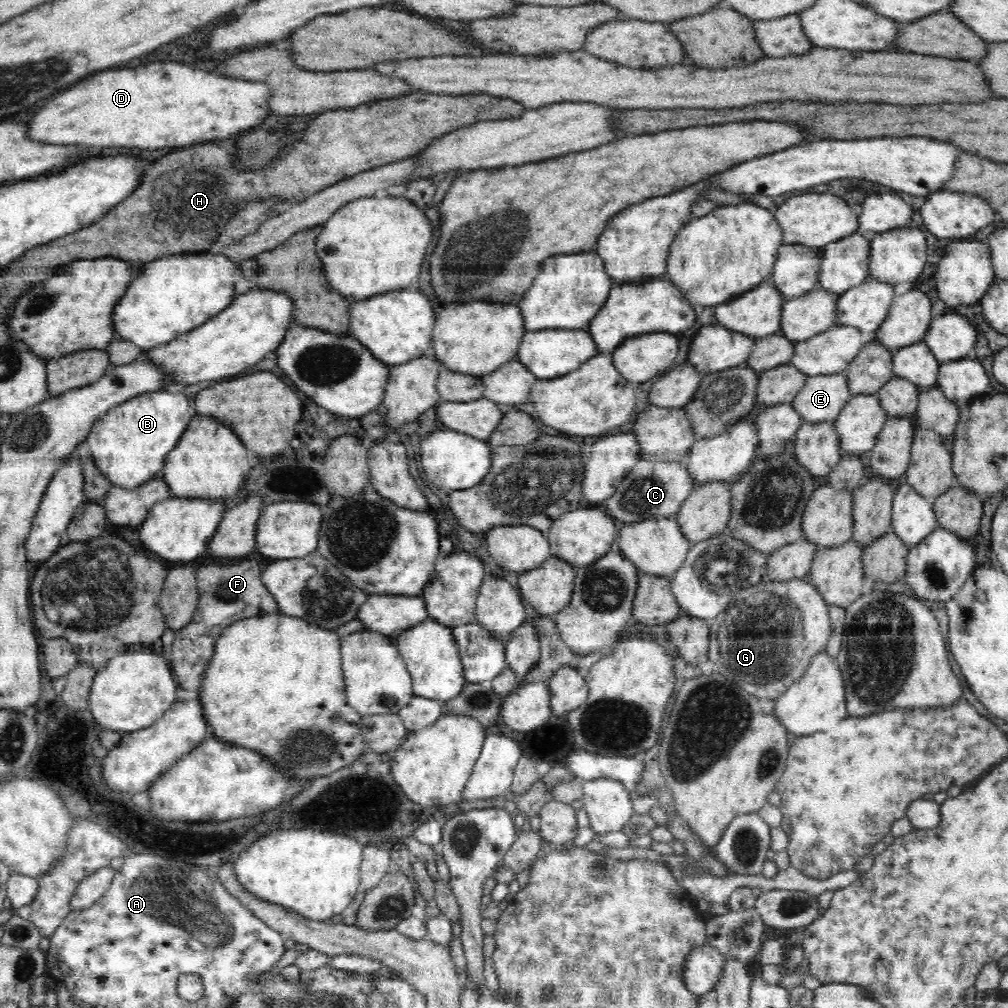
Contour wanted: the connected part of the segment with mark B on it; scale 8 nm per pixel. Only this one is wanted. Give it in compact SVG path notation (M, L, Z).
M144 393L106 412L93 424L86 442L98 470L112 484L125 489L138 488L160 475L164 458L178 444L192 416L190 402L184 393Z

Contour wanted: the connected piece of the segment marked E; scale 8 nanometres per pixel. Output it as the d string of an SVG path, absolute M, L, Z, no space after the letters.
M846 372L809 376L807 381L802 385L800 392L796 395L796 398L794 398L792 406L800 414L800 417L802 417L802 422L828 422L834 424L842 408L846 406L852 397L852 393L848 389Z

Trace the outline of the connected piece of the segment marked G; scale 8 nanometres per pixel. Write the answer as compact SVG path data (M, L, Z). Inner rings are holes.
M808 578L759 582L739 593L718 618L722 620L706 620L710 624L708 662L704 661L698 666L692 666L680 656L676 659L672 658L674 676L678 678L676 690L684 680L690 680L692 676L720 672L722 676L726 676L728 680L732 680L734 684L746 690L746 693L758 696L760 699L774 701L806 672L815 654L825 651L831 636L829 605Z

